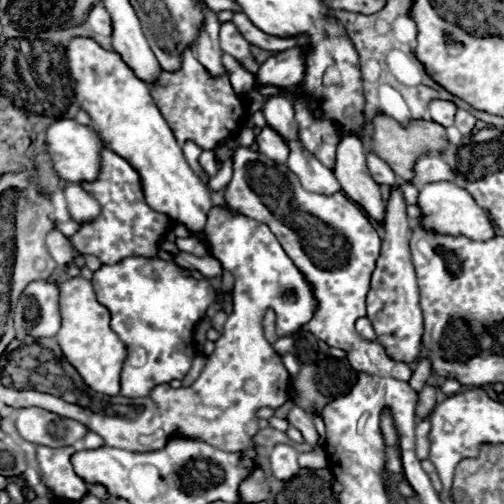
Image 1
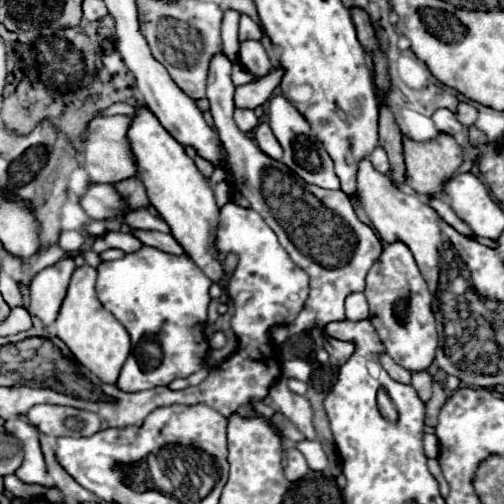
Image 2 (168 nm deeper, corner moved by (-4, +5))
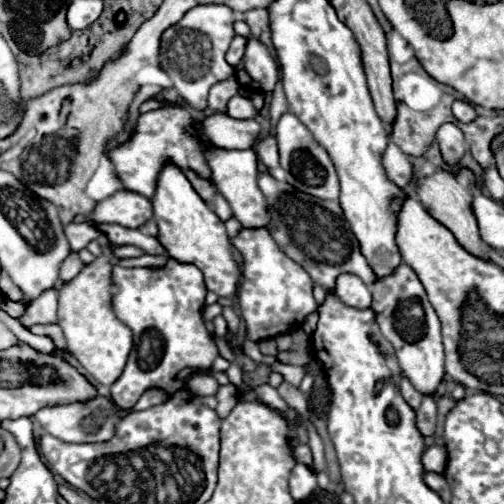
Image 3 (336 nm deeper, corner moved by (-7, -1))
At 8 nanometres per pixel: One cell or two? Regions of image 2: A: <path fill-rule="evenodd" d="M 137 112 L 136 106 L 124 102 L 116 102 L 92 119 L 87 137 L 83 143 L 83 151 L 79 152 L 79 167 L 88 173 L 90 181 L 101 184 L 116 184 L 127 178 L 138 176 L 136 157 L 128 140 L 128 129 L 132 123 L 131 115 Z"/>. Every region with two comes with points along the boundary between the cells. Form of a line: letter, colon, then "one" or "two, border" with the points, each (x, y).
A: two, border (101, 115), (116, 114), (130, 115)

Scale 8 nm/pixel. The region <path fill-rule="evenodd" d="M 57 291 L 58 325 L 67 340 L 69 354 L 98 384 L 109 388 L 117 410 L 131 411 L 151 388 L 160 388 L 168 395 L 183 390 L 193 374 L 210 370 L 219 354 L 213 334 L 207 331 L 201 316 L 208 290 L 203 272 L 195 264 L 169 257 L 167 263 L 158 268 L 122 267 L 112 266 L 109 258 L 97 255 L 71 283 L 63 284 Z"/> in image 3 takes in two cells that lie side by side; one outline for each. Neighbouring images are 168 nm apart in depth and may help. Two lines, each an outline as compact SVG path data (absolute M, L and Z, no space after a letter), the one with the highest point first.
M97 255L96 260L84 265L71 283L58 289L58 325L67 340L69 354L87 370L98 384L109 388L121 376L133 347L132 332L113 312L112 265L109 258Z
M169 257L167 263L158 268L113 265L111 281L113 312L125 326L130 328L134 342L121 376L109 387L117 410L131 411L143 393L151 388L160 388L168 395L175 394L184 389L187 380L193 374L210 370L219 351L213 334L207 331L201 316L206 306L205 299L208 290L203 272L195 264L179 262Z

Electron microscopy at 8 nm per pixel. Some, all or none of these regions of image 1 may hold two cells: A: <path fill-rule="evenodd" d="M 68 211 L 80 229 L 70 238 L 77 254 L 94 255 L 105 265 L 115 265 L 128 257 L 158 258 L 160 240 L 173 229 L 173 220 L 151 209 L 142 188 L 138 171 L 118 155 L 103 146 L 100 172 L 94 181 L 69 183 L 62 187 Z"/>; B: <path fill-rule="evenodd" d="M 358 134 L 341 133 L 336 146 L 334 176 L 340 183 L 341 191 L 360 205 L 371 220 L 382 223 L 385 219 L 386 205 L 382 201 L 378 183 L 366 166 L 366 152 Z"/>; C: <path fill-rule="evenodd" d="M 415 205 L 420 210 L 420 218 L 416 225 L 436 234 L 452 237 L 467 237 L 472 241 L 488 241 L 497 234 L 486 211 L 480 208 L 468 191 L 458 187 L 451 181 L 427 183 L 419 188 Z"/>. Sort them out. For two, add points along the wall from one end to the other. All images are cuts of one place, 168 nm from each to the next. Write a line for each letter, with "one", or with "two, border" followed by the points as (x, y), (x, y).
A: two, border (81, 184), (98, 203), (100, 209), (94, 218), (80, 224)
B: one
C: one

